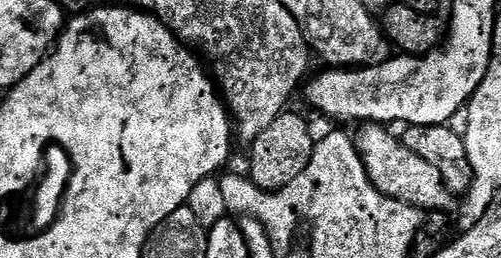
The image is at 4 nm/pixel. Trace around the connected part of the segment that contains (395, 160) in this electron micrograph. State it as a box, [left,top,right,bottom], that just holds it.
[356,125,456,213]

